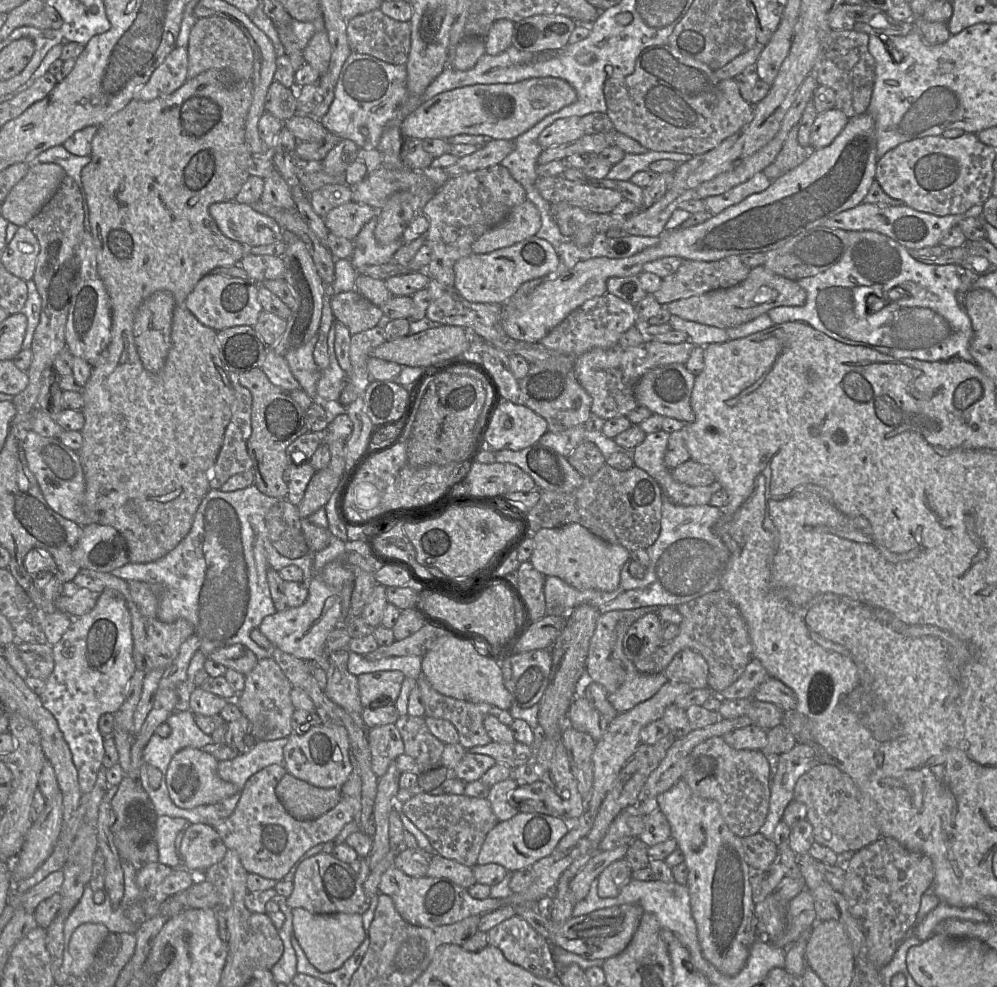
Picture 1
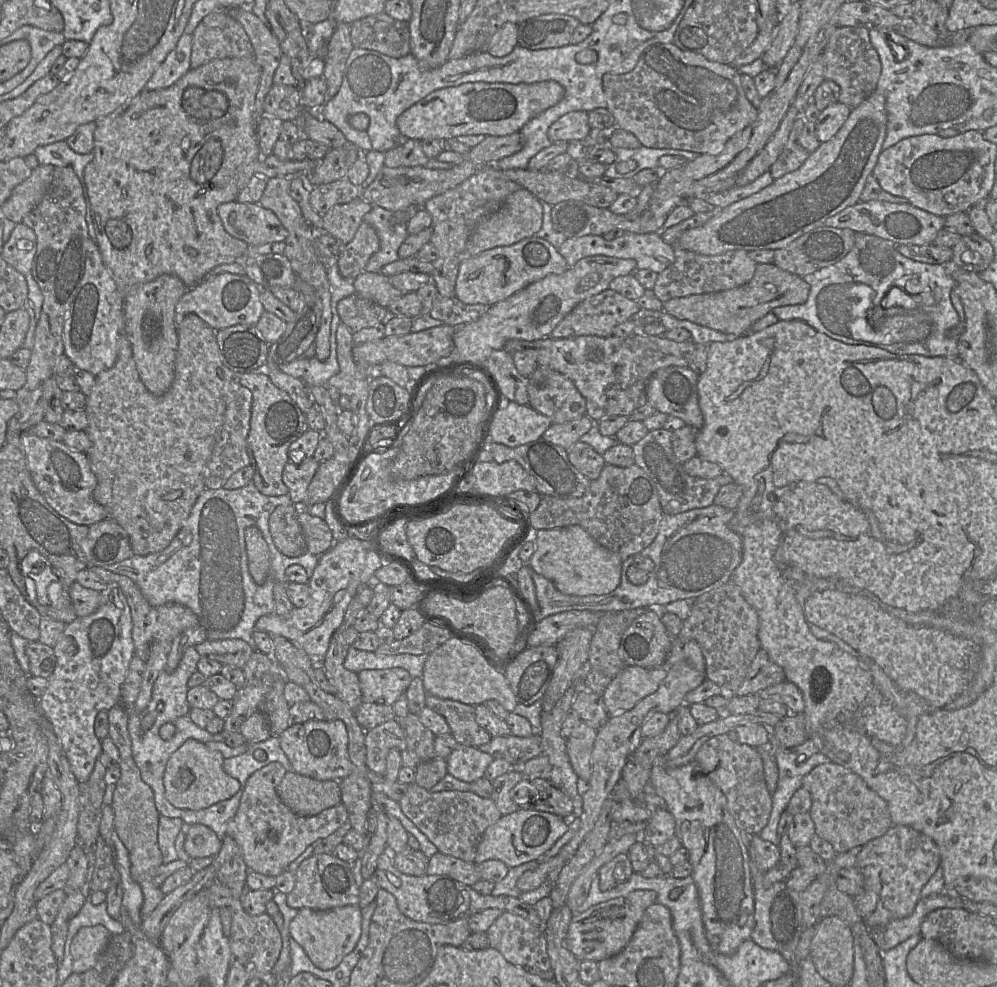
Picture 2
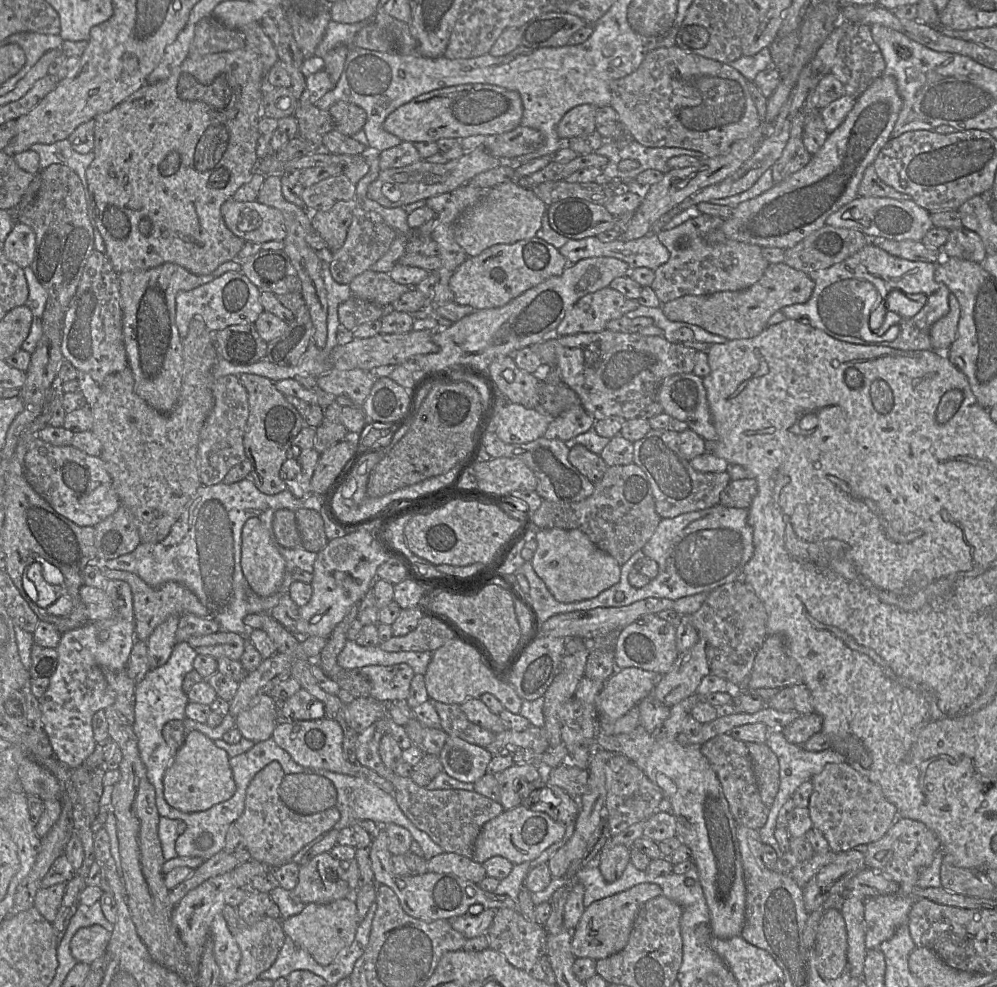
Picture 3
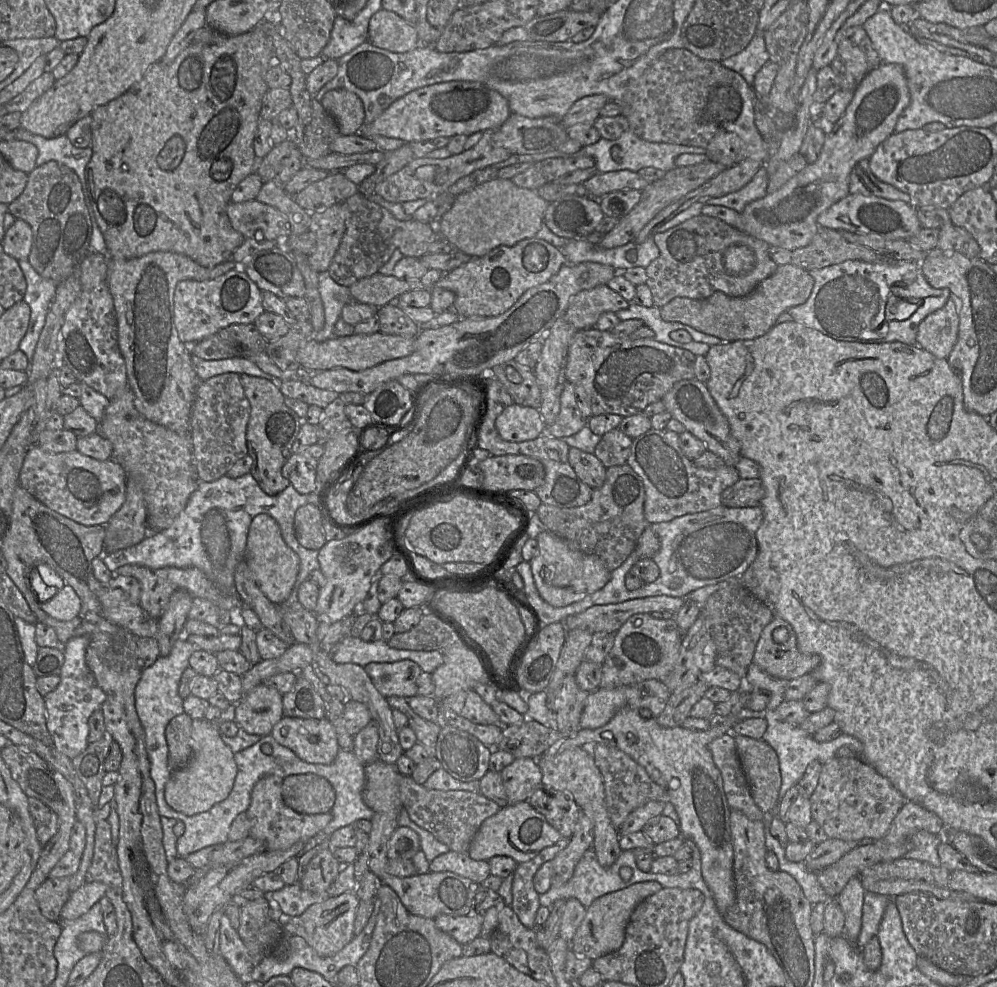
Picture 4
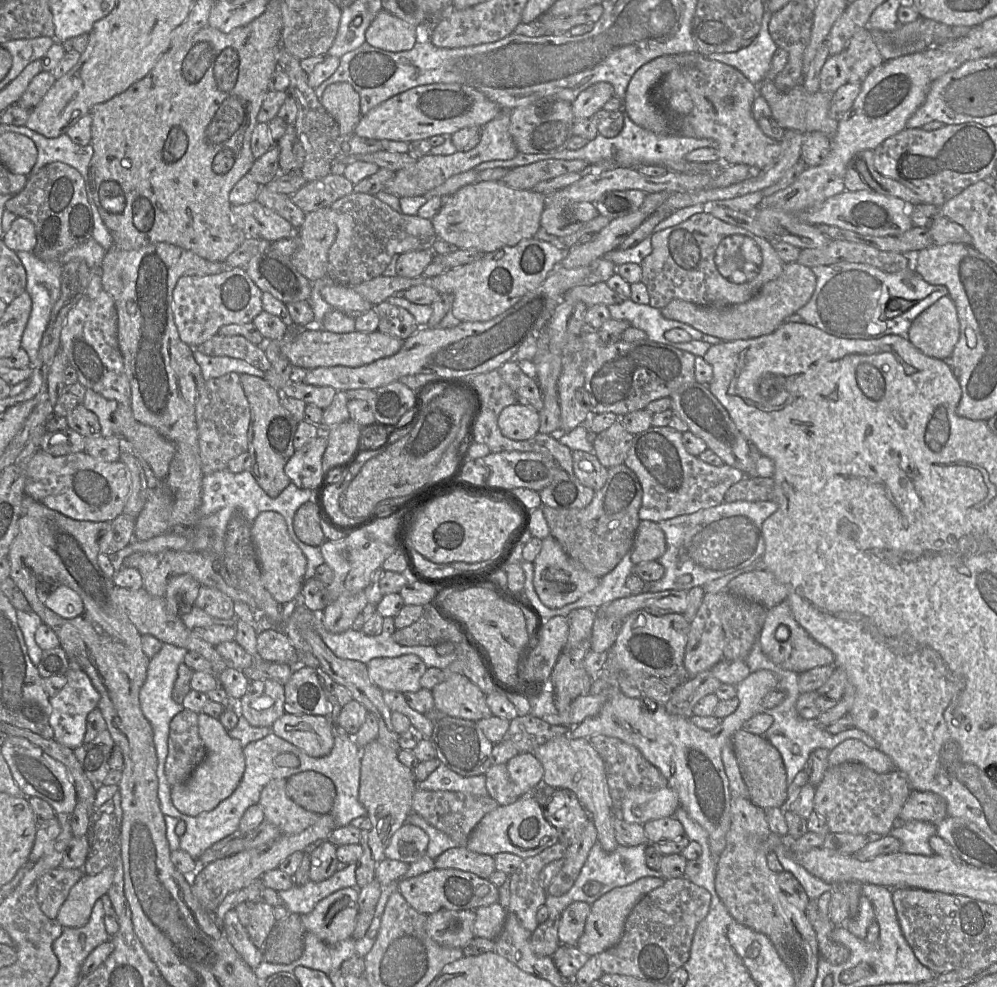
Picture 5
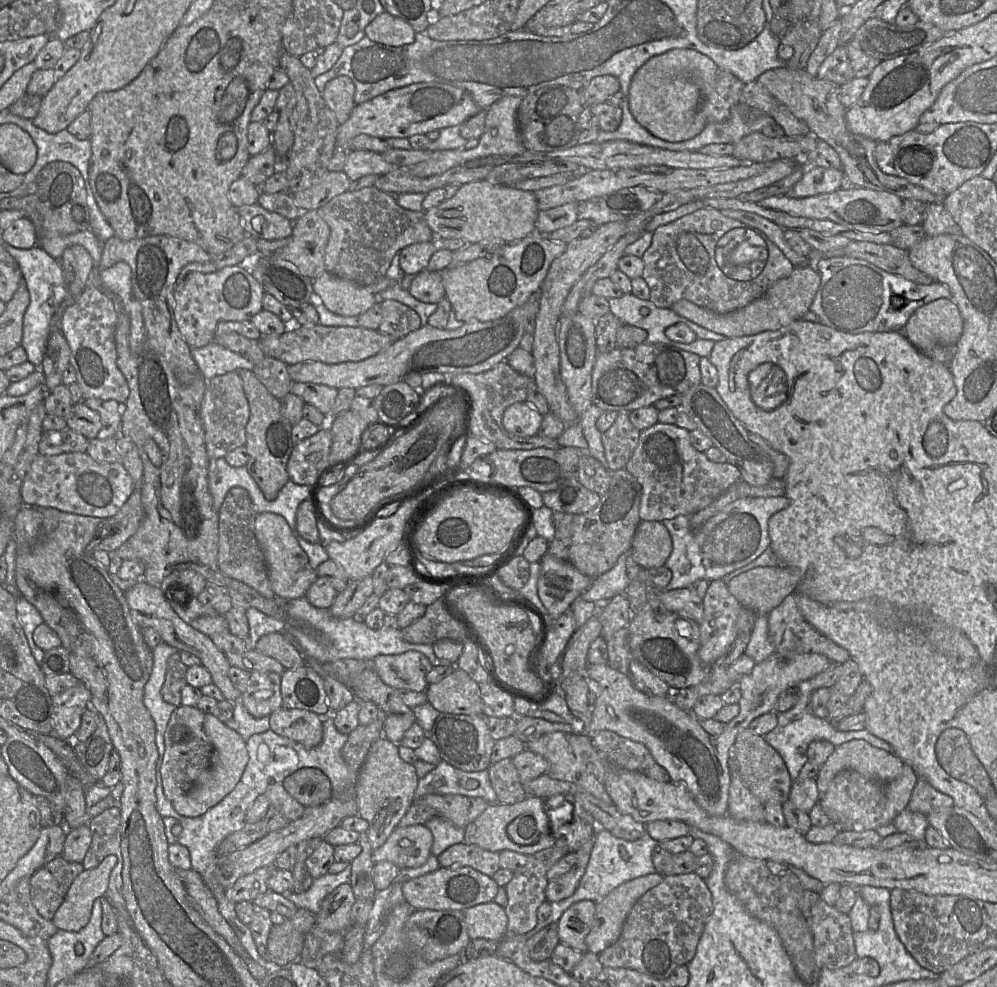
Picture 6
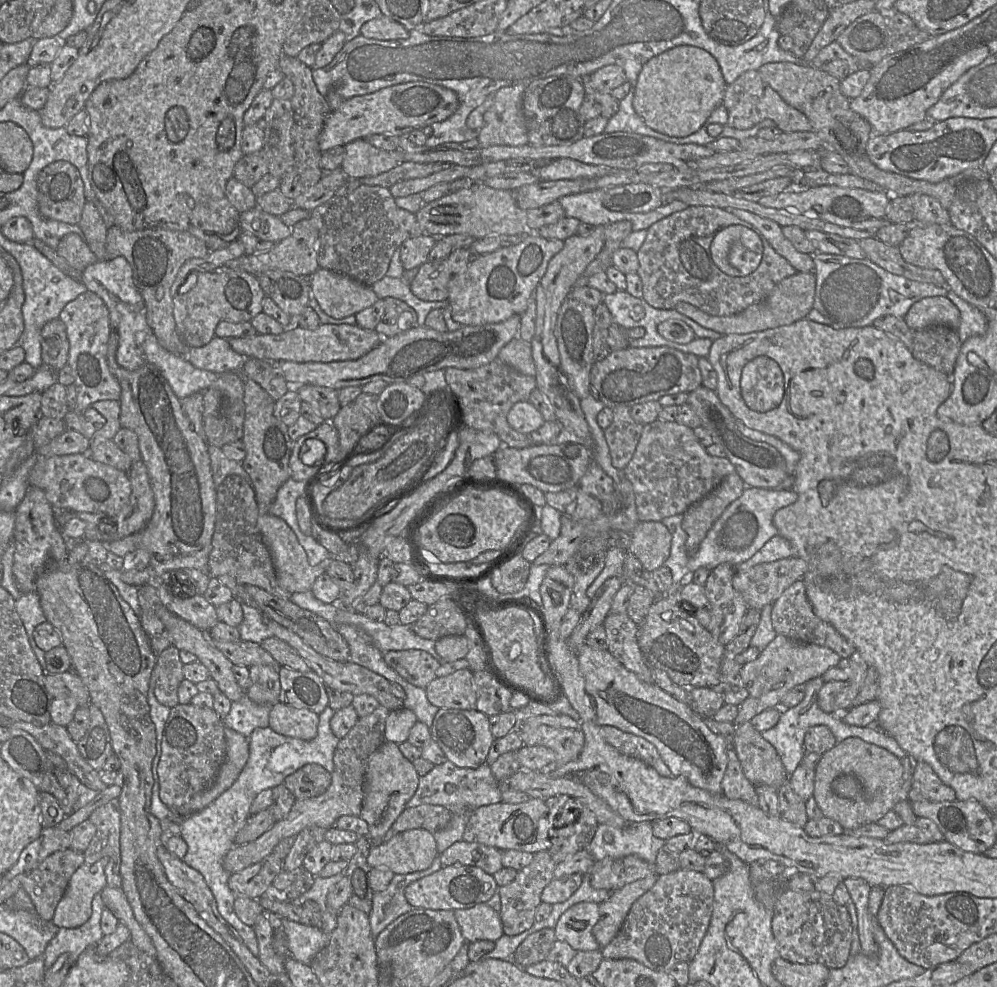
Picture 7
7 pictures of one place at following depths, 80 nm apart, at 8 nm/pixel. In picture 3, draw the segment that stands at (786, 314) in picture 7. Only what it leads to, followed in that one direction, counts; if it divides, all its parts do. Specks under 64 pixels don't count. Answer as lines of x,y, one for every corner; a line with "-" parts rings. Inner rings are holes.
785,263
769,264
762,277
745,290
685,295
662,304
661,308
670,321
687,322
728,340
747,339
760,334
769,318
783,307
807,302
814,287
808,274

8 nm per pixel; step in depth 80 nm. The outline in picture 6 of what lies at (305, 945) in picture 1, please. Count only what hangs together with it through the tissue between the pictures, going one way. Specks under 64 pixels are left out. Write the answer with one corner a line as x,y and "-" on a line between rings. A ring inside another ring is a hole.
349,883
327,895
316,914
316,926
328,932
345,932
350,927
350,911
356,898

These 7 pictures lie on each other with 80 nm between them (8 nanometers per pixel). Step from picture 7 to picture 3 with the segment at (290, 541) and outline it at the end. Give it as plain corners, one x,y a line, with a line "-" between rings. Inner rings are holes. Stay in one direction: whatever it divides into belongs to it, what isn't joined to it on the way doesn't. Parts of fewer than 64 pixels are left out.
257,517
246,521
242,529
241,567
249,587
268,597
284,588
286,562
271,536

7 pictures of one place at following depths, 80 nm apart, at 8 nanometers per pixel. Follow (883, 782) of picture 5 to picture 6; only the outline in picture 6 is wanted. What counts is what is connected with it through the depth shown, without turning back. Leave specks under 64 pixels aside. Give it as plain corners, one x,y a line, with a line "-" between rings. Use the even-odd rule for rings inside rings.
904,764
901,774
889,782
879,782
855,770
843,770
831,780
818,804
831,823
840,830
876,830
892,823
906,809
917,779
916,772
908,764

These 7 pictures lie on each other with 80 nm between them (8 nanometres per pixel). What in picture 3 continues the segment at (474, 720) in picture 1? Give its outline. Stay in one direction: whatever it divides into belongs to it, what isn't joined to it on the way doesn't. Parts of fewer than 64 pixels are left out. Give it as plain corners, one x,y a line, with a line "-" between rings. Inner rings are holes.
436,700
431,702
439,715
441,728
448,736
461,738
483,748
495,739
495,733
470,722
460,705
445,704

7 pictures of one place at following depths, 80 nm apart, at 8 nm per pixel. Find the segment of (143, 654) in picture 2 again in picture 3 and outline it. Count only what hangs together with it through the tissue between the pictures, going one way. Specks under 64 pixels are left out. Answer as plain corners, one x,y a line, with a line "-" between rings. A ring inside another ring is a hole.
102,566
102,573
108,580
122,580
129,584
133,598
133,613
135,624
135,640
145,641
154,629
170,616
181,616
191,613
199,617
211,618
207,608
200,603
198,598
186,587
176,582
167,582
160,587
151,587
138,575
123,571
110,570

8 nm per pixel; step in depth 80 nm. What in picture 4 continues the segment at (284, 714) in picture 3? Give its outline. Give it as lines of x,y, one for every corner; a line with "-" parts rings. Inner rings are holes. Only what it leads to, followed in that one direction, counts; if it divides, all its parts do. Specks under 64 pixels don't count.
298,675
293,689
283,695
284,717
303,719
326,718
326,706
313,685

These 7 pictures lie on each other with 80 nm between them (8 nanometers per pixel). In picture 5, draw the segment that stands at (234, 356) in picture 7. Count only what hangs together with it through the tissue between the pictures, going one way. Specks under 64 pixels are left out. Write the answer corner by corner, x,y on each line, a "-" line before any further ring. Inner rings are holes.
194,348
194,358
201,368
203,378
208,381
230,372
250,374
264,379
264,372
248,362
228,356
209,356

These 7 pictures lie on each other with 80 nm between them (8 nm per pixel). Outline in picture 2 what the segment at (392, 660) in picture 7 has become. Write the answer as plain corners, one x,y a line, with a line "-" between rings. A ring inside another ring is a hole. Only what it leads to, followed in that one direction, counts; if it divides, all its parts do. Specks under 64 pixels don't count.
403,668
369,669
357,673
365,703
392,705
406,693
413,677

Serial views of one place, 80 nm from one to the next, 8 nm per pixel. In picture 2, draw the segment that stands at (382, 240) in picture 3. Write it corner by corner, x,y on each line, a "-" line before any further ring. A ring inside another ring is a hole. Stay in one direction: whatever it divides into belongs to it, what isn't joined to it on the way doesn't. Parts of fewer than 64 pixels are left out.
363,221
353,239
336,257
340,274
345,278
357,277
365,271
367,262
379,248
380,240
375,228

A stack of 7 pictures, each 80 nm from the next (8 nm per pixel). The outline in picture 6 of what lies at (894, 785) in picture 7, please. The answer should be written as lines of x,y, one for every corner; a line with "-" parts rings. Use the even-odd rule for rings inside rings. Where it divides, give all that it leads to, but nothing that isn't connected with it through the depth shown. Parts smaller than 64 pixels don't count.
852,739
835,748
815,780
821,797
840,771
855,770
879,782
889,782
901,774
903,767
903,761
894,752
874,747
865,740

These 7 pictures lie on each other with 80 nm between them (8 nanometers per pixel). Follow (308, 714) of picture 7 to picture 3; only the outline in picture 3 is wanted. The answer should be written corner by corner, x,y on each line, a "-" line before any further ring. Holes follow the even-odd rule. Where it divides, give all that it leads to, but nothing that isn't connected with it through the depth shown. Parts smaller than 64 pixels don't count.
324,718
320,720
279,722
274,728
272,737
275,743
288,752
296,763
305,768
322,769
364,778
395,798
395,789
390,781
359,762
349,762
345,759
343,753
343,731
335,720

